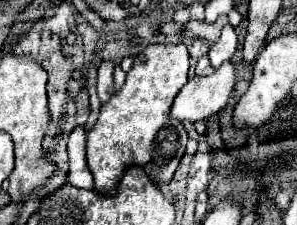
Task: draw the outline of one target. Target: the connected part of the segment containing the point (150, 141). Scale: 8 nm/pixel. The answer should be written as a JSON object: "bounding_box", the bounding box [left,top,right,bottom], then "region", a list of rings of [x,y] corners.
{"bounding_box":[88,45,188,195],"region":[[[148,45],[136,55],[126,83],[108,103],[102,105],[94,127],[88,131],[88,165],[94,175],[94,191],[114,195],[124,171],[130,165],[164,165],[186,151],[186,129],[182,121],[170,117],[170,107],[178,91],[188,83],[186,45]]]}

